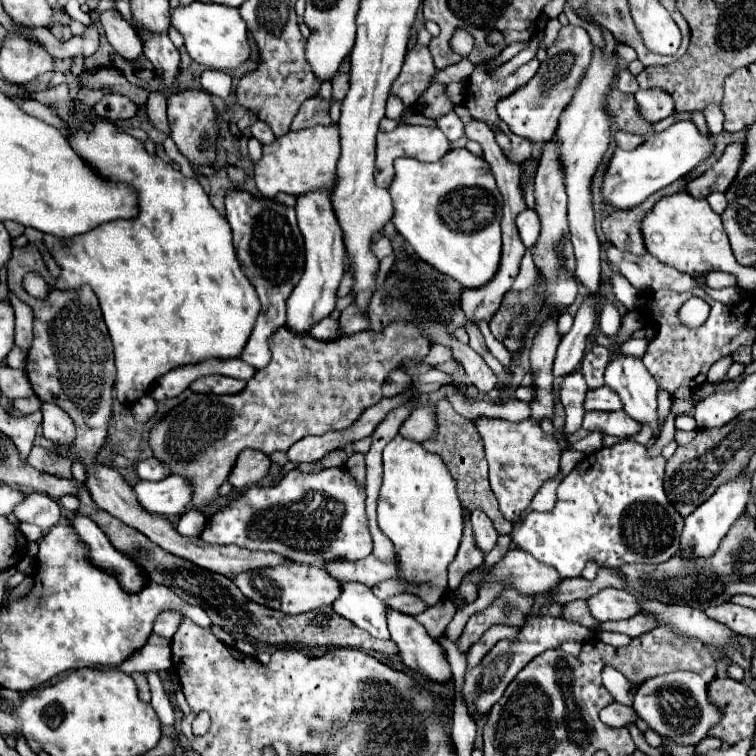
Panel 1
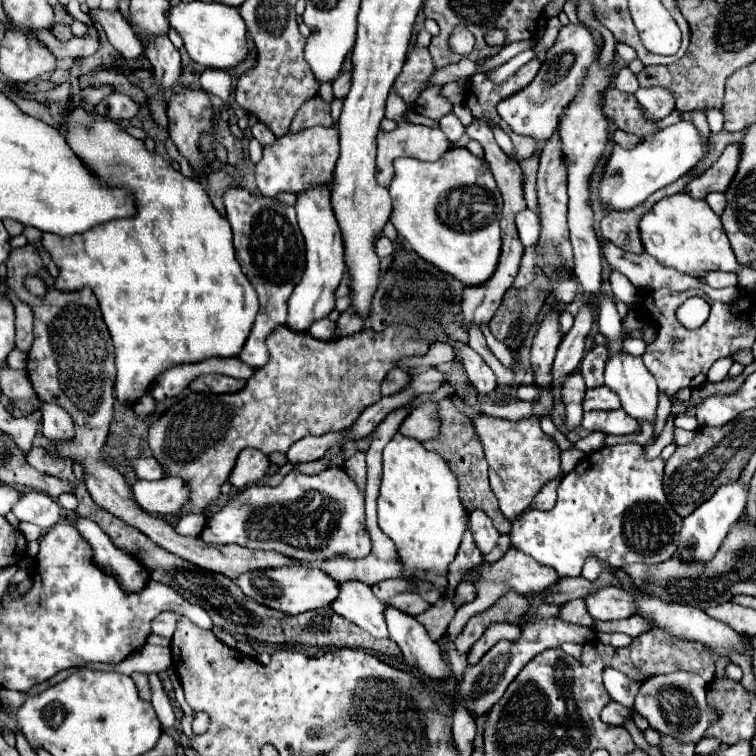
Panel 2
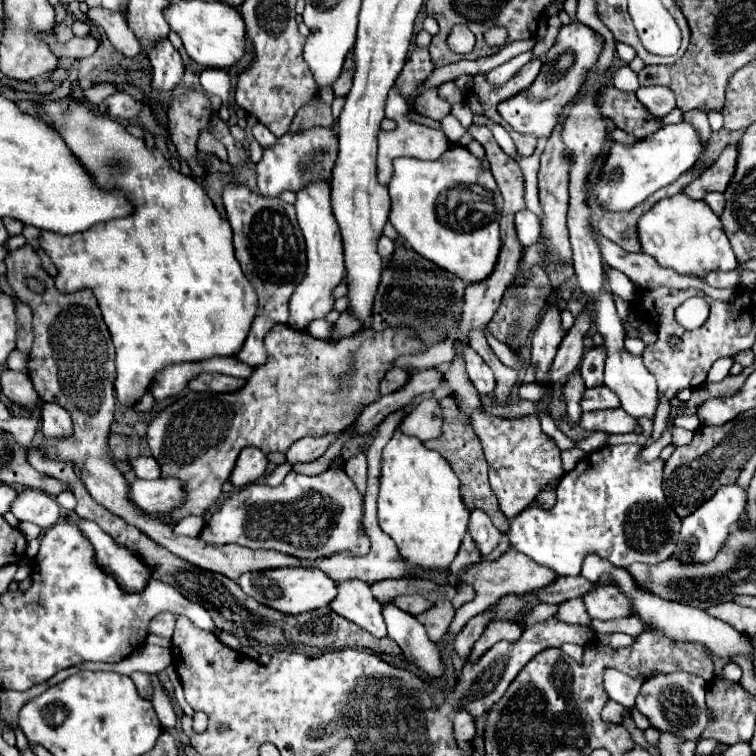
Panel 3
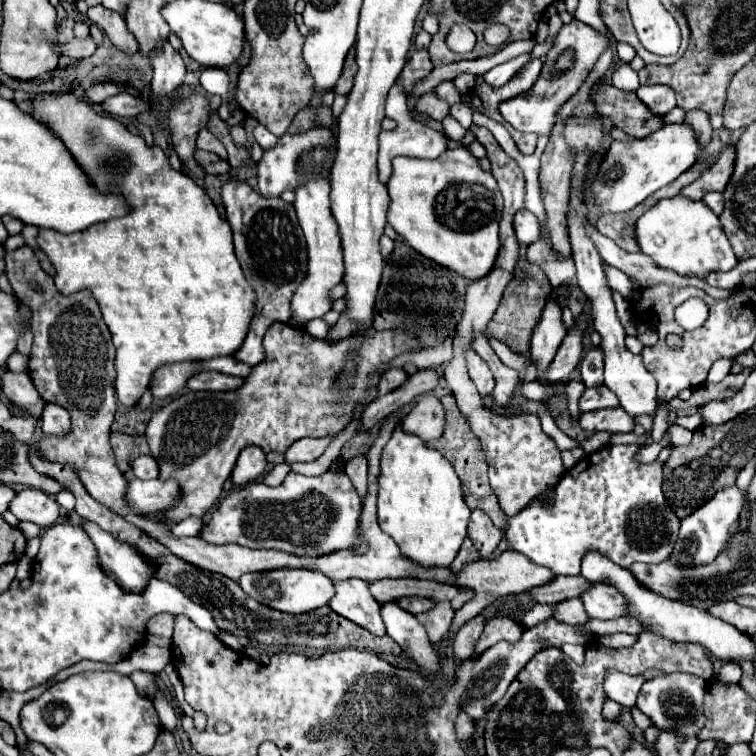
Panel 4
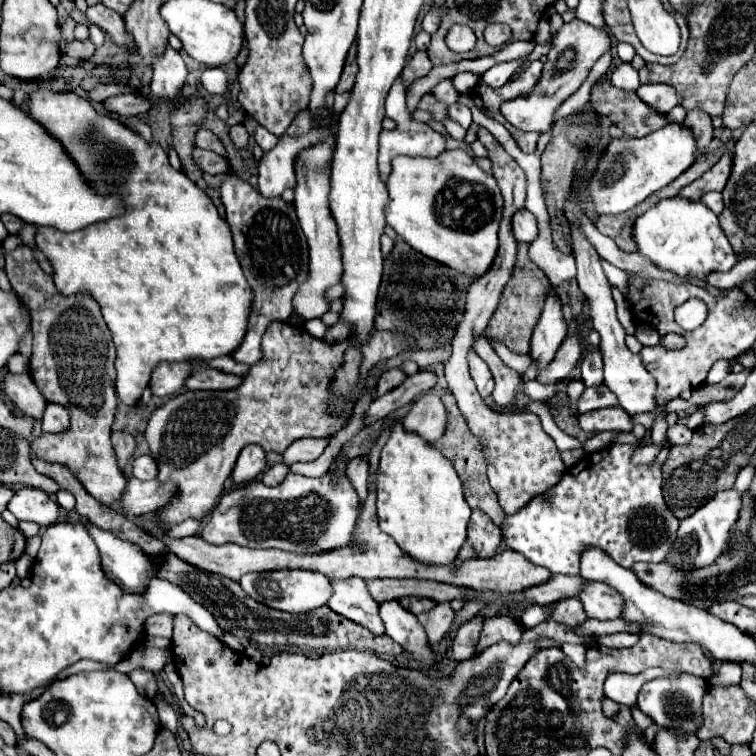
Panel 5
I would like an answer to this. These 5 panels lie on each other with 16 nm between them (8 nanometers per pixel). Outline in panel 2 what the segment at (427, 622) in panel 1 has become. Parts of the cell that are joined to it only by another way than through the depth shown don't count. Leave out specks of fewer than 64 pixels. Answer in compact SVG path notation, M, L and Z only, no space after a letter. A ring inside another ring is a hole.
M438 600L438 602L436 602L434 606L430 606L426 612L418 614L416 620L426 628L428 636L430 636L434 642L438 642L438 640L446 634L448 624L450 624L450 620L454 618L454 612L456 612L456 608L452 606L450 600Z

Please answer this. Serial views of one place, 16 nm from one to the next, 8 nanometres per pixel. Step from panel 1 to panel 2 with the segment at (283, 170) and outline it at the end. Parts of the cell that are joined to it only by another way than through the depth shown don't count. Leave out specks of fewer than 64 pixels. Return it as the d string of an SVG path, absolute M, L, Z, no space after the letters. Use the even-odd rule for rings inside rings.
M314 126L302 132L288 132L272 146L264 148L262 160L256 164L256 182L262 196L278 196L280 192L302 192L314 184L330 184L338 158L336 128Z

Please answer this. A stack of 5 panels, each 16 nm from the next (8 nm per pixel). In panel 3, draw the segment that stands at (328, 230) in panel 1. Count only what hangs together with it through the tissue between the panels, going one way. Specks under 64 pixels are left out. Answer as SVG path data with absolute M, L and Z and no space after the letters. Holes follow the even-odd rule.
M312 180L300 192L296 192L296 214L298 224L306 238L306 250L308 250L308 270L300 286L296 288L296 294L290 298L290 326L296 330L304 330L308 322L316 318L324 318L332 310L332 288L338 286L344 278L344 256L342 256L342 244L340 244L340 232L338 224L332 216L330 208L330 184L328 180Z

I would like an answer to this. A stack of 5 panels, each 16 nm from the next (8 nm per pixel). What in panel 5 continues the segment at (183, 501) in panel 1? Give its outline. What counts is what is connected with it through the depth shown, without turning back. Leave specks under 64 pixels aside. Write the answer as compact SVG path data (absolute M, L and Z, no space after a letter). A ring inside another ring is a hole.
M132 478L120 496L120 512L124 516L154 514L156 508L168 504L168 496L172 496L172 488L156 488L156 480L140 482Z

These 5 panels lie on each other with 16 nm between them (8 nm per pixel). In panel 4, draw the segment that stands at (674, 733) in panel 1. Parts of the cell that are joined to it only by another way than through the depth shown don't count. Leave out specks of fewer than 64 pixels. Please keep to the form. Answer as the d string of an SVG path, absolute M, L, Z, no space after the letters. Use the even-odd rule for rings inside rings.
M670 674L660 676L654 680L648 680L636 700L636 706L662 730L672 730L674 734L688 738L698 736L700 728L704 726L704 712L702 712L702 700L706 692L706 680L696 678L692 674Z

